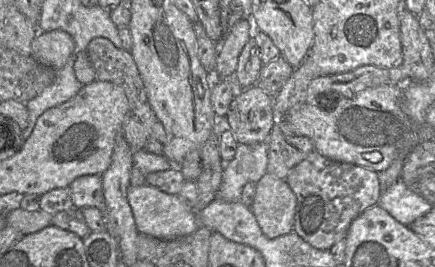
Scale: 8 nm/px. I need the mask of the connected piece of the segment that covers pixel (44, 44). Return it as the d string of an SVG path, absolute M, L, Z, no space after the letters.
M60 29L39 31L31 43L32 56L55 70L62 68L74 51L72 36Z

